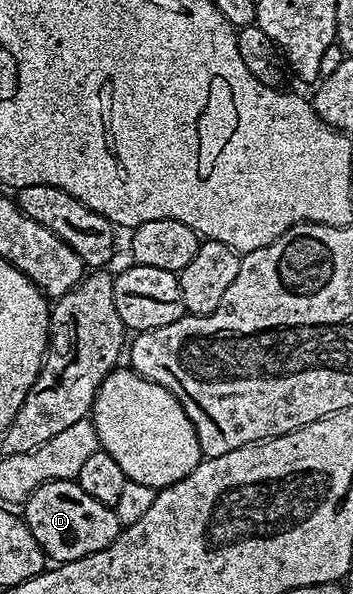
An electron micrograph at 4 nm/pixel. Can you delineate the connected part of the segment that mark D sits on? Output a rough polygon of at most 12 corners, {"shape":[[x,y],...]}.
{"shape":[[73,479],[41,483],[24,504],[55,564],[110,547],[123,525]]}

